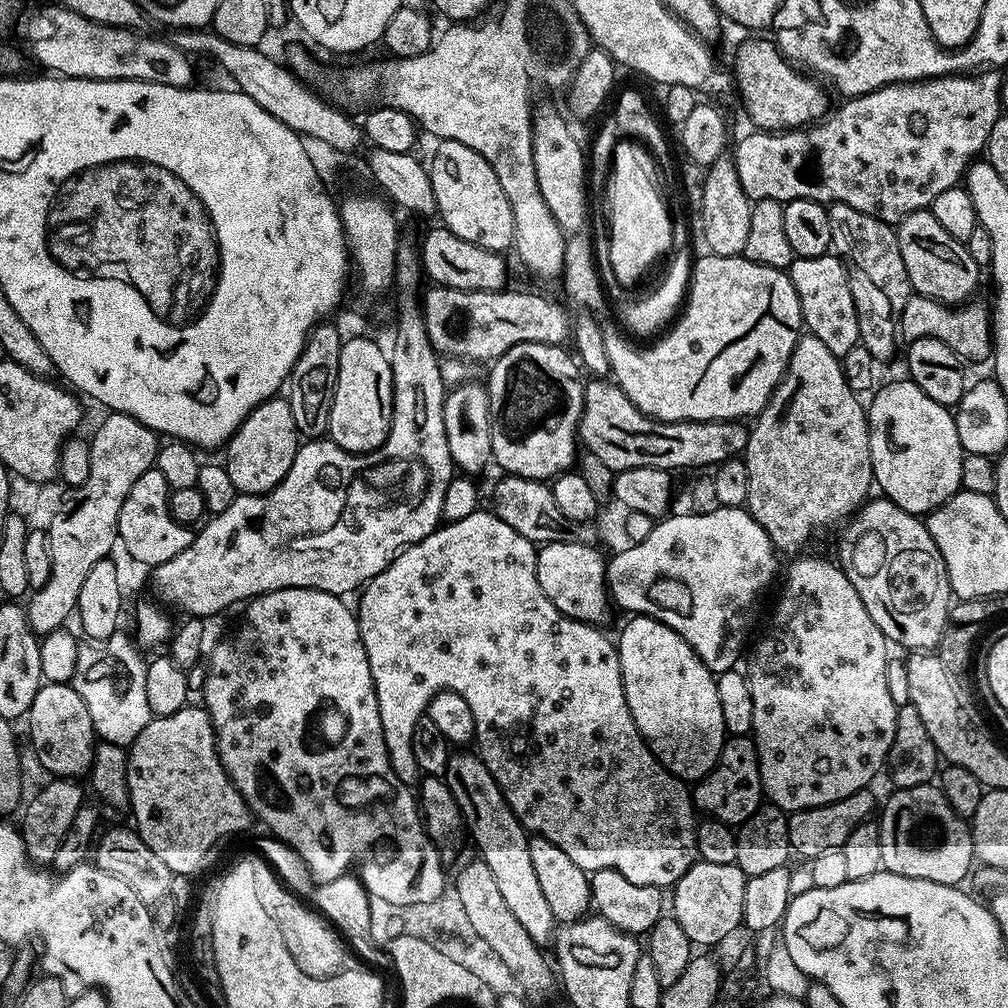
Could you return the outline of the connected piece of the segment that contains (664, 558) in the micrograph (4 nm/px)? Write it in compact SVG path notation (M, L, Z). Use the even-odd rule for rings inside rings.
M747 507L742 508L722 508L714 510L714 514L698 514L689 511L688 516L675 516L669 514L659 522L653 523L650 535L642 542L637 544L629 543L628 548L624 548L616 557L609 559L606 564L606 579L608 581L608 595L611 603L616 604L622 611L627 614L635 614L637 616L649 616L658 622L662 622L666 626L670 626L670 630L674 630L678 635L687 642L694 650L694 654L698 654L698 658L706 665L713 674L722 672L731 672L737 667L736 659L740 656L740 651L744 648L744 639L748 636L748 623L752 620L752 607L756 604L756 599L760 596L760 591L767 586L772 580L772 575L776 572L776 556L777 549L772 546L772 539L766 534L766 530L762 530L762 526L748 512Z

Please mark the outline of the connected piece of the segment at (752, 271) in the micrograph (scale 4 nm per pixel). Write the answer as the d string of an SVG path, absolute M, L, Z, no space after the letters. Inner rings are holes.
M704 254L700 261L695 261L691 269L691 281L682 311L675 323L663 333L665 336L661 340L643 348L623 331L615 332L608 326L604 328L604 341L606 358L610 358L612 367L611 379L622 390L622 394L626 394L626 398L630 398L630 402L634 402L634 406L642 410L644 416L666 422L744 422L747 421L747 416L759 416L761 410L768 405L772 391L780 385L780 379L788 369L790 354L794 354L794 346L799 342L803 328L804 315L798 290L794 290L787 271L750 262L742 254Z

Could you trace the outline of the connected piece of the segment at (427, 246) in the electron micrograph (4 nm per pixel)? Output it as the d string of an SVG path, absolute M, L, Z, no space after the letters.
M437 226L428 231L424 238L421 237L418 247L421 269L437 287L501 291L507 285L508 270L501 253L486 251L477 244L466 242L446 227Z

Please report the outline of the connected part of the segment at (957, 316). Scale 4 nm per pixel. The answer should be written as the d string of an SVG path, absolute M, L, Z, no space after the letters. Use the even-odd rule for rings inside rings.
M913 294L909 296L906 306L902 310L902 318L900 319L900 336L905 341L911 342L918 338L938 338L938 342L946 342L946 346L950 346L950 350L954 350L954 354L958 354L961 361L968 360L984 360L993 355L992 346L992 314L987 303L983 304L979 298L973 299L971 302L965 302L959 306L949 306L942 301L935 300L932 297L920 296Z

